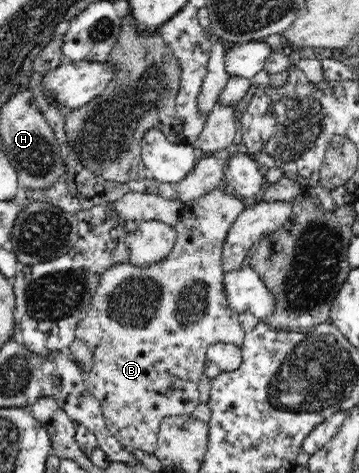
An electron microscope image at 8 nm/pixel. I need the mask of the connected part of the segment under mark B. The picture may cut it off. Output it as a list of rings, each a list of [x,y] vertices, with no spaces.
[[[214,187],[211,191],[190,201],[189,213],[185,218],[181,218],[175,227],[176,242],[173,250],[162,258],[159,262],[150,264],[149,267],[139,267],[129,263],[117,263],[111,266],[109,270],[101,274],[99,284],[95,288],[95,294],[91,296],[91,308],[87,312],[85,318],[77,322],[75,328],[75,336],[83,341],[93,352],[93,366],[90,372],[84,375],[85,387],[100,402],[103,417],[109,432],[121,443],[123,447],[139,448],[145,452],[153,453],[158,447],[158,432],[160,430],[161,421],[165,417],[171,416],[189,416],[197,405],[200,403],[199,386],[201,376],[203,376],[205,368],[205,360],[208,360],[206,350],[212,344],[227,343],[235,344],[240,347],[244,341],[245,330],[240,323],[238,312],[229,306],[227,297],[225,296],[225,285],[223,285],[224,269],[221,263],[221,254],[225,238],[229,232],[235,219],[248,211],[243,205],[241,198],[234,197],[229,190],[220,191]]]

